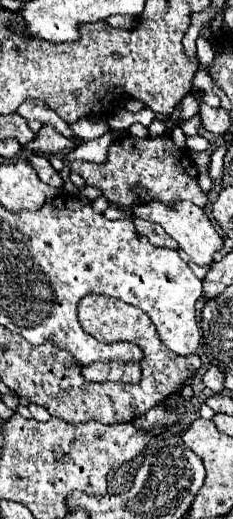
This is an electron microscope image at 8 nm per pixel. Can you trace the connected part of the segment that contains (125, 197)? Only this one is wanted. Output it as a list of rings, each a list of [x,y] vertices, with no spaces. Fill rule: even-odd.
[[[126,134],[110,144],[108,158],[104,164],[74,160],[70,162],[70,170],[78,172],[88,182],[88,186],[100,188],[104,196],[120,208],[132,208],[138,202],[148,200],[160,200],[164,204],[174,204],[176,200],[190,200],[200,208],[204,208],[208,202],[208,194],[200,190],[196,182],[198,172],[190,162],[188,150],[176,148],[170,136],[136,138]]]

